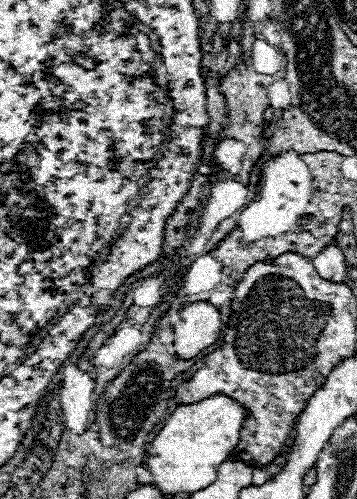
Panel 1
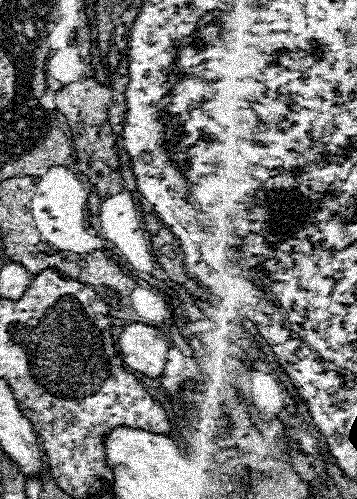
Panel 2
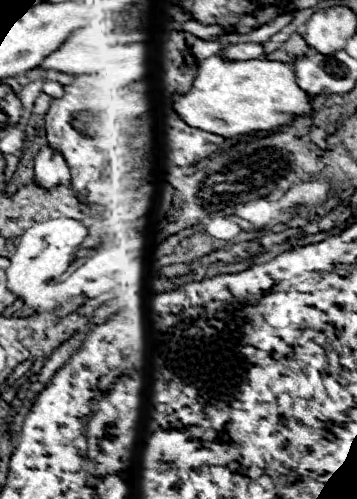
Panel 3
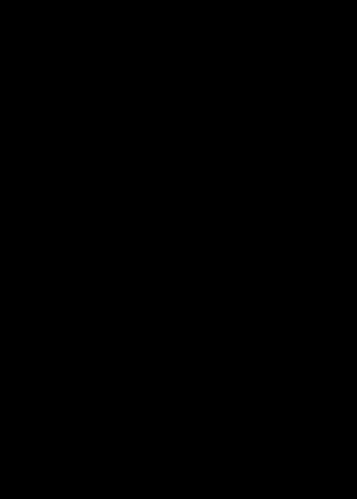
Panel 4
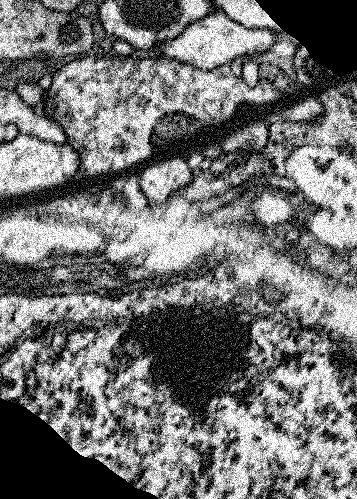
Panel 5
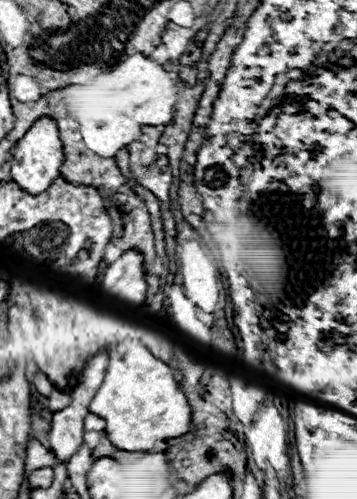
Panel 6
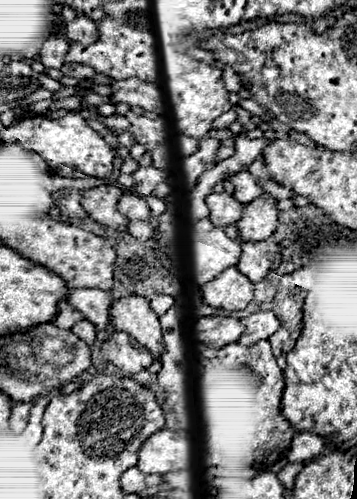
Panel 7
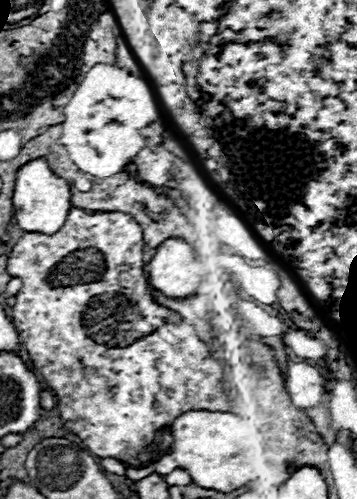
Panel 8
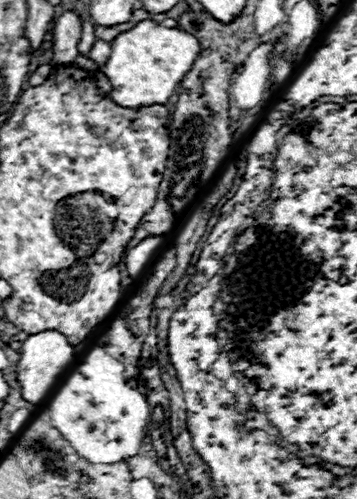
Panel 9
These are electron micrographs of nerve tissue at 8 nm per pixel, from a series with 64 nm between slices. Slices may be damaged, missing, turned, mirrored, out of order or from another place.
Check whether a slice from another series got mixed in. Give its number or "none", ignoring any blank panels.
7

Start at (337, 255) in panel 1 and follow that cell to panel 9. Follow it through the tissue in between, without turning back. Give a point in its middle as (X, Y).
(46, 368)

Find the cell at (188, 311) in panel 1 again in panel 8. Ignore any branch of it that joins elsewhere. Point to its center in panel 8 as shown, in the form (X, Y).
(174, 272)

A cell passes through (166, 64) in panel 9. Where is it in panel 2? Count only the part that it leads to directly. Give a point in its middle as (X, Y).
(151, 475)

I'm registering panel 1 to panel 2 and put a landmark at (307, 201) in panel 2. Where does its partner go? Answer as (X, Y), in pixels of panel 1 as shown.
(17, 214)

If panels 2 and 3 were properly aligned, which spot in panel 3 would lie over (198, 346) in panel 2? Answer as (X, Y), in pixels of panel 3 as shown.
(190, 227)

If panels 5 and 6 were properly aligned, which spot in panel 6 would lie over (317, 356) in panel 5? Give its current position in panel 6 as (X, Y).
(275, 122)

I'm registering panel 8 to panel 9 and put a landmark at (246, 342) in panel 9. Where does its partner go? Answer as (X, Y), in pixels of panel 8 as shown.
(229, 107)

